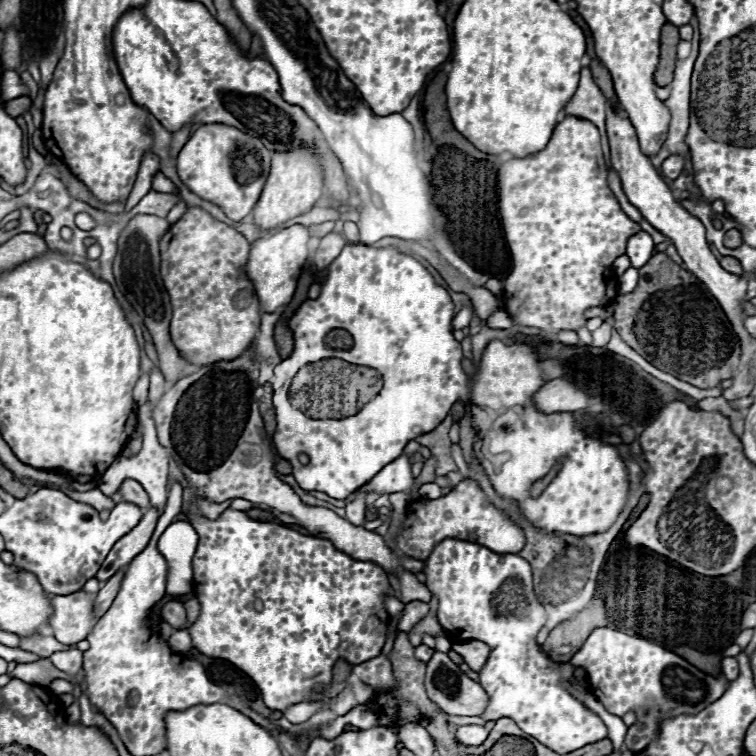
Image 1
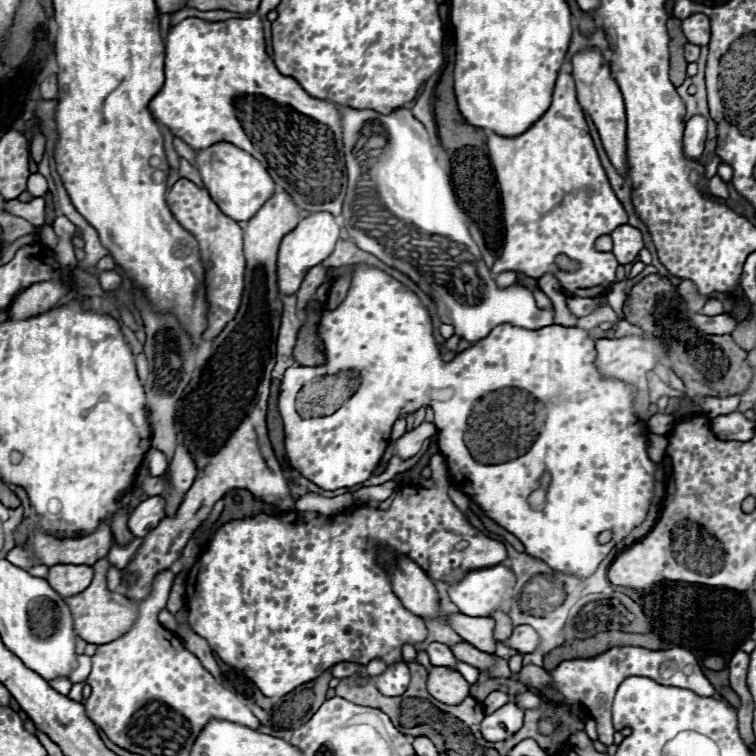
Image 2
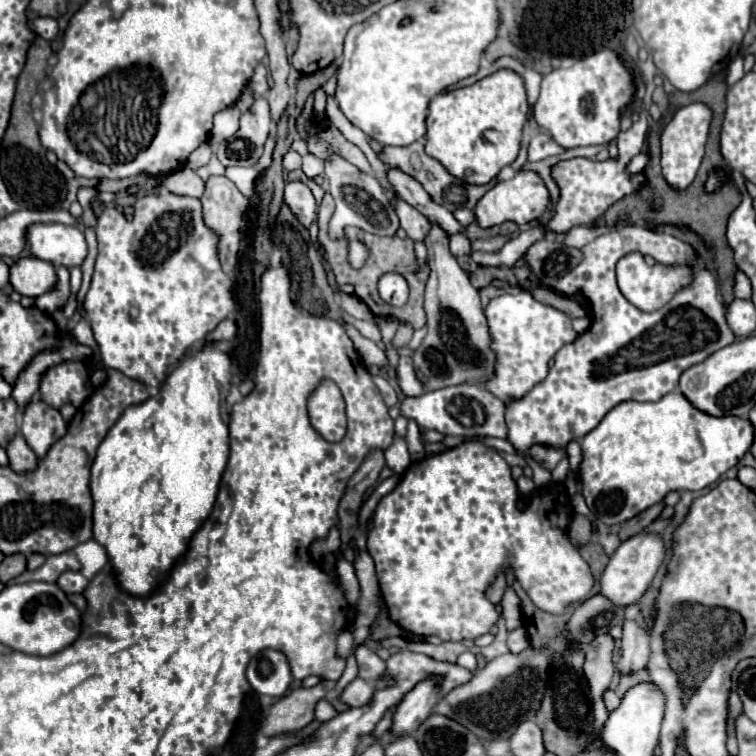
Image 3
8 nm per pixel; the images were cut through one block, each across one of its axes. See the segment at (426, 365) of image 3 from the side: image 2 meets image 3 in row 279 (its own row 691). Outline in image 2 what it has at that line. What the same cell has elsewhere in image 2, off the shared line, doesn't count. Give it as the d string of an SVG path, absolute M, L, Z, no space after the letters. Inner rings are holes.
M436 666L428 676L428 692L442 704L456 706L460 704L470 692L468 682L460 676L460 672L444 666Z

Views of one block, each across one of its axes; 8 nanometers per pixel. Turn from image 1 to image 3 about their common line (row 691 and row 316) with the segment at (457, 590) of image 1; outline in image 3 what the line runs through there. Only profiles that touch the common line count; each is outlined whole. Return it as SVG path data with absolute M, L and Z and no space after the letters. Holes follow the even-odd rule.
M528 290L492 298L484 308L484 316L488 320L492 340L490 348L496 356L496 362L494 376L482 382L482 386L504 404L524 398L536 384L540 384L548 376L548 362L552 360L552 356L566 342L572 342L578 336L572 328L572 320L566 314L534 300Z

